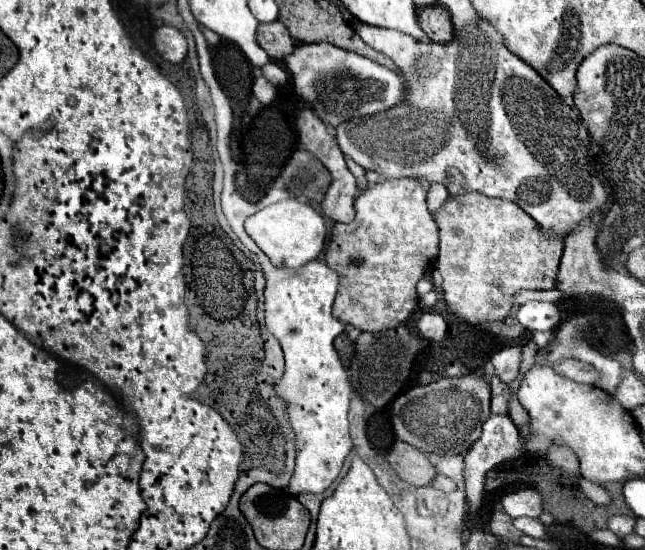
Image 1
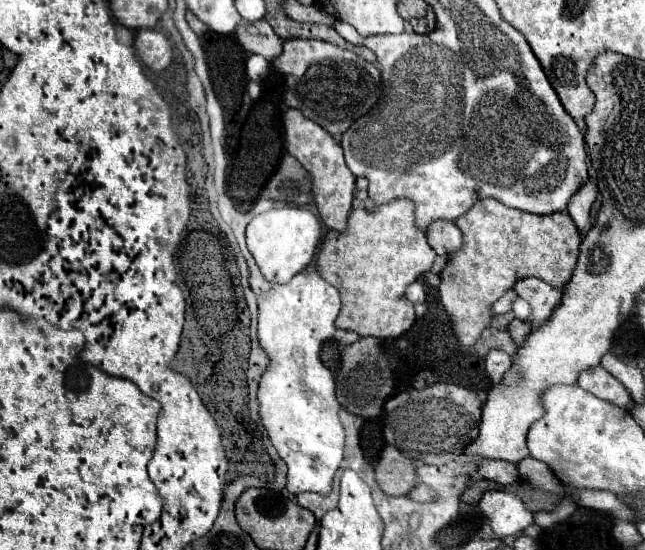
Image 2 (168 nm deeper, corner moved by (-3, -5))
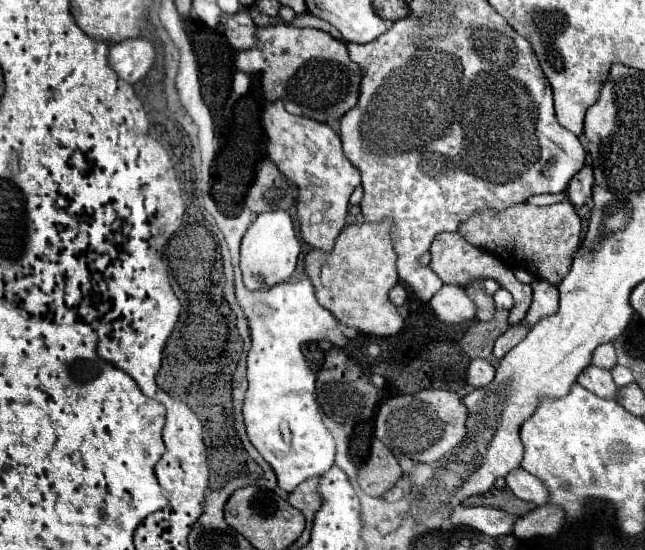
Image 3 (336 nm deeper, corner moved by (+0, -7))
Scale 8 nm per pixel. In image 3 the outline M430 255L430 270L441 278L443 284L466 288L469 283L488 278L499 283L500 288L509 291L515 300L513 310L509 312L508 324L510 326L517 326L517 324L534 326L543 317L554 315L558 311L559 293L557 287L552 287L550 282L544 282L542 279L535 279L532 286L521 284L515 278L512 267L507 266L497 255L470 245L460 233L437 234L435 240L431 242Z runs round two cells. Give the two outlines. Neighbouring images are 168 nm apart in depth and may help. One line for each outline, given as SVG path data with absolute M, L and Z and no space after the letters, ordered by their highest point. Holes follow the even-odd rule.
M456 232L437 234L435 240L431 242L430 255L430 270L441 278L443 284L466 288L469 283L484 280L484 278L491 279L499 283L500 288L509 291L513 295L513 300L515 300L513 310L509 312L508 324L510 326L517 326L517 324L525 320L527 311L529 311L529 307L531 306L532 286L526 286L518 282L518 279L513 274L512 267L507 266L500 257L489 253L489 251L470 245L460 233Z
M535 279L532 283L532 301L525 320L520 324L534 326L543 317L554 315L558 311L559 293L557 287L552 287L550 282Z

